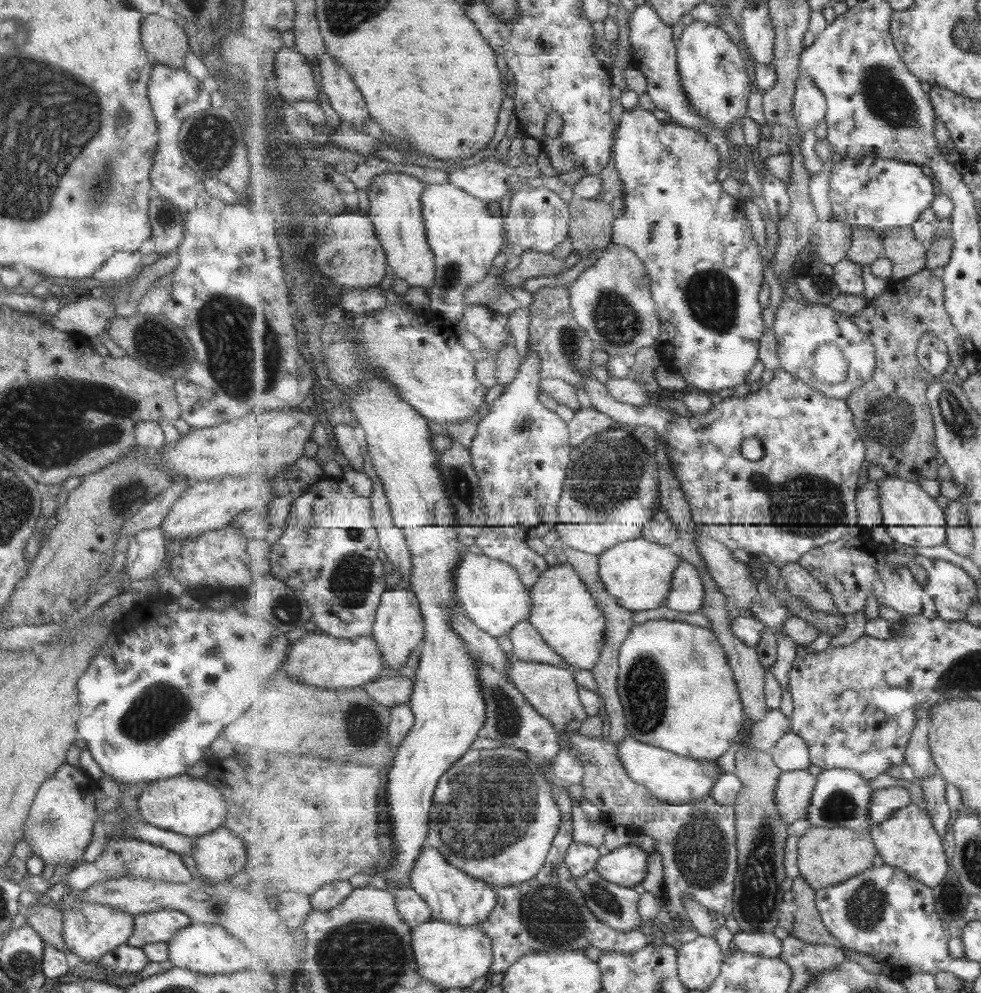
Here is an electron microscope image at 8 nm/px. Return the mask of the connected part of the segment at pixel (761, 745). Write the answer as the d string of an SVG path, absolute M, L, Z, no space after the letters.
M771 709L767 712L765 719L755 723L746 742L748 746L757 750L769 751L781 738L792 731L793 726L791 718L783 716L781 710Z

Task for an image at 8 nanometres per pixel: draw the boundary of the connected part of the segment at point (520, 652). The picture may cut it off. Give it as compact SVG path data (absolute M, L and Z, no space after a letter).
M519 622L519 626L510 630L509 638L516 659L566 667L573 674L581 670L581 668L575 668L574 665L569 664L553 650L551 644L541 637L540 632L530 622Z

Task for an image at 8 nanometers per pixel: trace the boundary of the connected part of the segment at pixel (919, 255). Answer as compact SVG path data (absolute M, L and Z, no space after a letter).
M900 226L882 233L886 257L894 262L892 276L895 280L913 276L926 268L928 247L915 237L912 227Z

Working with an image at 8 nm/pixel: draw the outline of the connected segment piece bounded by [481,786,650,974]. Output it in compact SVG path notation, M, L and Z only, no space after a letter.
M555 786L554 797L562 810L563 818L546 865L530 881L496 888L498 904L490 917L481 924L494 943L494 964L491 965L490 974L504 973L519 958L535 951L575 950L594 946L602 952L627 954L645 949L650 944L641 926L631 932L615 930L615 927L601 922L590 906L587 906L586 898L577 882L578 878L566 864L567 852L574 842L574 807L571 806L573 798L561 786Z

